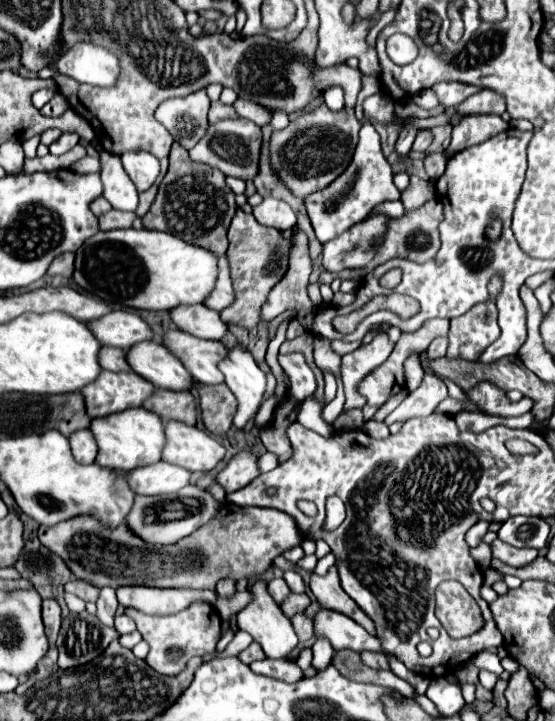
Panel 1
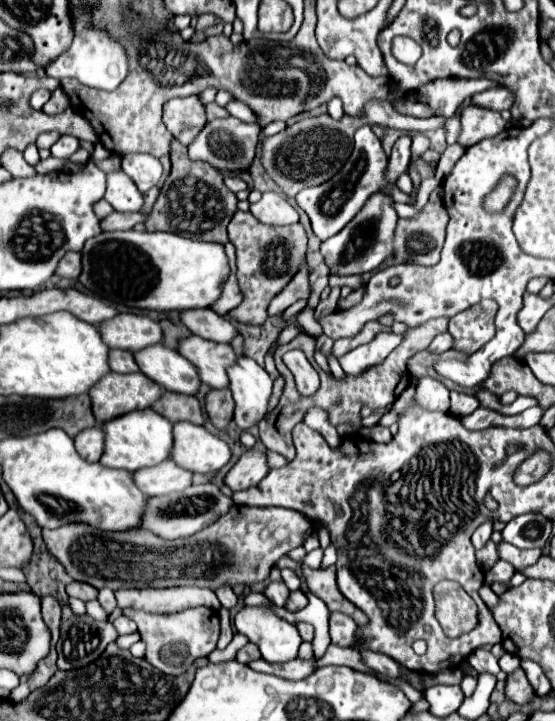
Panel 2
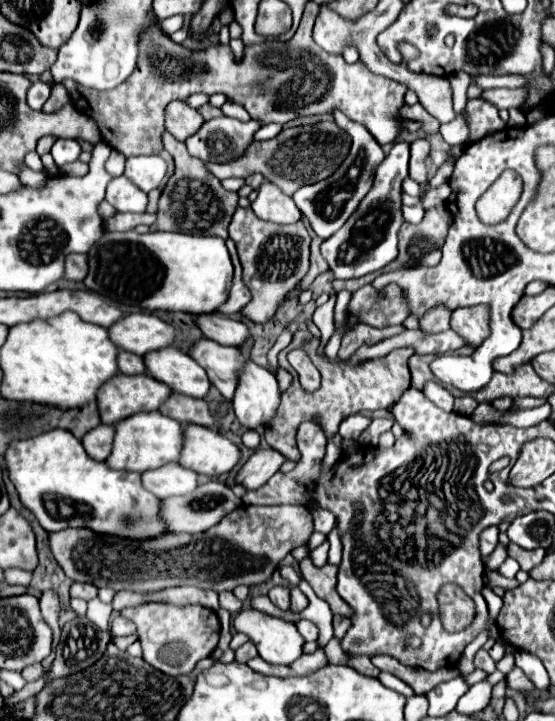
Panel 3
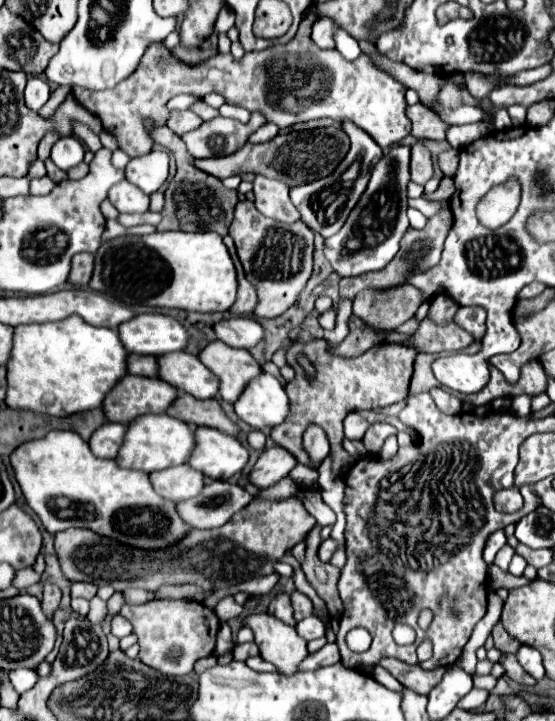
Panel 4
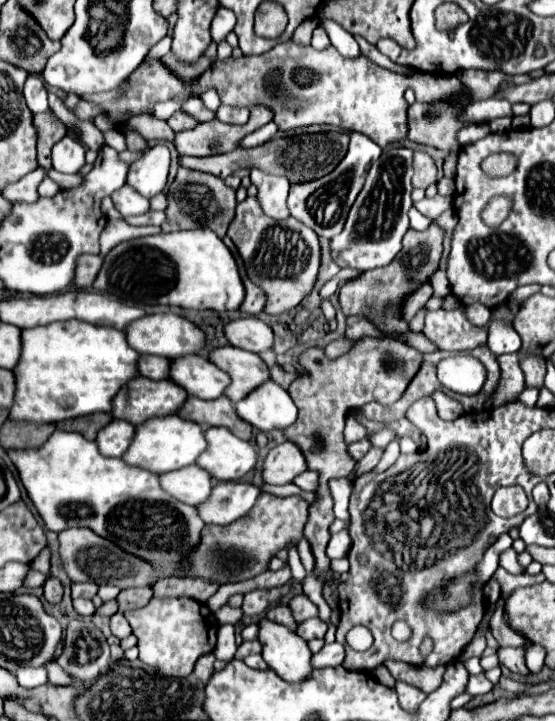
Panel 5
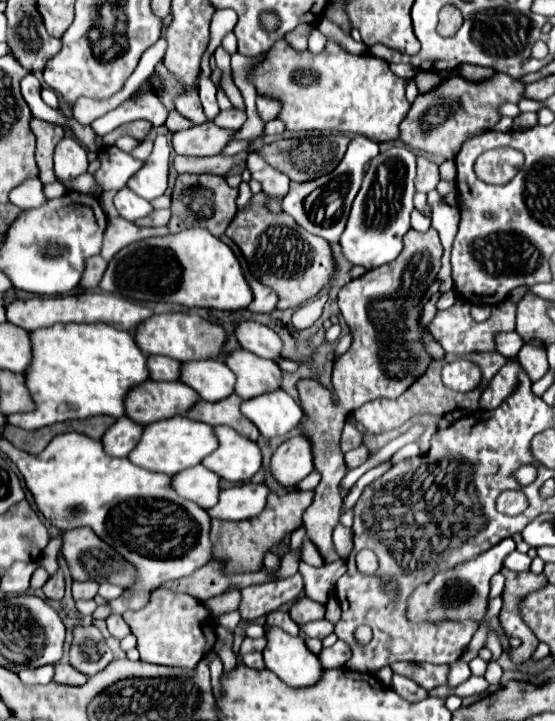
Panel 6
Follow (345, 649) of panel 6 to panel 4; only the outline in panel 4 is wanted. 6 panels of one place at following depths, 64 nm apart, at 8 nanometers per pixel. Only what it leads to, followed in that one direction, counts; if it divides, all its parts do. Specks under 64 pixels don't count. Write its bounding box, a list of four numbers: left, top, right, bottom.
[300,644,340,670]

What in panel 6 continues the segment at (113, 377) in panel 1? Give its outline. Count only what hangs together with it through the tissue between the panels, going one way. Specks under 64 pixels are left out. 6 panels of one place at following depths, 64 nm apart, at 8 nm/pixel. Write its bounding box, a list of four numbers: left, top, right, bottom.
[126,382,200,426]

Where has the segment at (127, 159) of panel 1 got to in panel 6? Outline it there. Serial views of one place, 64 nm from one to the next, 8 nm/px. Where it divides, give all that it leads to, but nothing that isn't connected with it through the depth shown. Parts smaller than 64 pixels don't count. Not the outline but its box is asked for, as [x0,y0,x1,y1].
[128,134,170,200]

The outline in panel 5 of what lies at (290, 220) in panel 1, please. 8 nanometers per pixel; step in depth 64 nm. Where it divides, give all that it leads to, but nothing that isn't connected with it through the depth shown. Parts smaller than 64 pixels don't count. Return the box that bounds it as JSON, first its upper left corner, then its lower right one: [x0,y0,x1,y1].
[250,168,290,220]

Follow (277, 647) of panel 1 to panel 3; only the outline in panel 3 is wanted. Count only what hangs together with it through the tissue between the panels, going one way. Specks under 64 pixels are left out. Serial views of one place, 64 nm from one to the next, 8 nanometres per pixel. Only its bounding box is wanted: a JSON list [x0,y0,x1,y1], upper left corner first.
[234,610,304,666]

